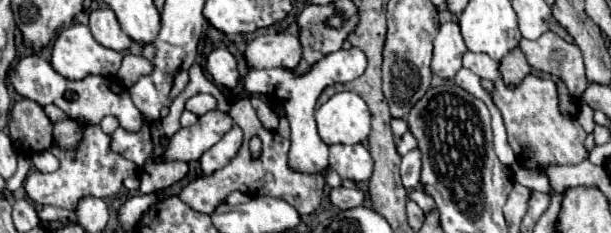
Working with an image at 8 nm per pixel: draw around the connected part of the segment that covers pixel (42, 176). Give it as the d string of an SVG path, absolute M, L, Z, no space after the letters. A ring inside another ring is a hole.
M83 125L83 137L75 149L59 149L59 145L53 143L49 151L59 157L59 169L53 173L29 173L25 179L29 199L39 205L75 211L81 197L115 197L121 191L123 181L138 172L133 161L127 161L125 157L119 157L119 153L111 151L111 135L103 133L101 125Z

